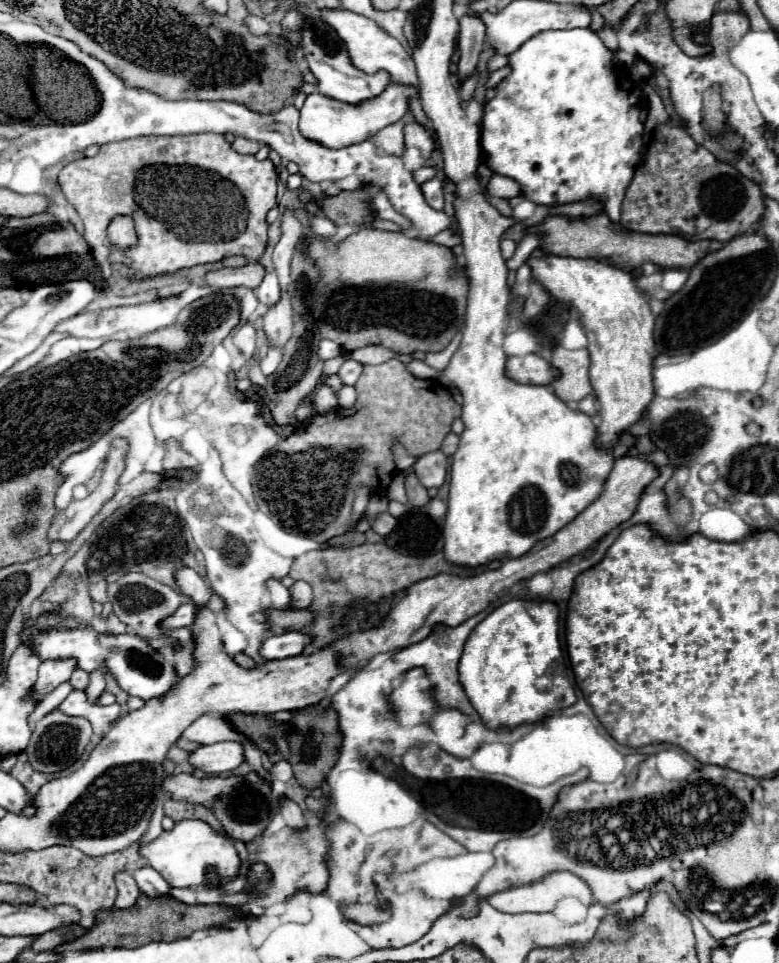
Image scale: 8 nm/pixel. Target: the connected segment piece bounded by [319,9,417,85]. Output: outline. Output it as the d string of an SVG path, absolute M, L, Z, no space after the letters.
M327 9L319 17L327 25L331 25L337 31L337 35L343 39L349 59L357 69L361 69L365 73L387 71L391 75L391 81L395 81L395 83L417 85L417 73L415 73L415 63L413 63L411 55L403 49L403 45L397 39L387 35L383 29L379 29L371 19L357 15L353 11L347 11L347 9Z

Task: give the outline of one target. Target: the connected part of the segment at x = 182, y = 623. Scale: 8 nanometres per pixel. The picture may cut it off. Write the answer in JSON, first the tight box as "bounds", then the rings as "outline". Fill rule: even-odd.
{"bounds":[165,603,199,627],"outline":[[[185,603],[179,607],[179,611],[175,613],[175,617],[167,617],[165,625],[167,627],[191,627],[197,619],[197,613],[199,613],[199,607],[193,605],[193,603]]]}

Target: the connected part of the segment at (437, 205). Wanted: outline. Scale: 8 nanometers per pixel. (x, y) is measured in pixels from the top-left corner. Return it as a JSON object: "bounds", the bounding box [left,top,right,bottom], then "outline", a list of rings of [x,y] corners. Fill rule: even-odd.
{"bounds":[421,177,445,211],"outline":[[[435,177],[435,179],[431,179],[431,181],[427,181],[427,183],[423,183],[423,185],[421,185],[421,189],[423,189],[423,195],[425,195],[427,203],[429,203],[433,209],[437,209],[437,211],[441,211],[441,209],[445,207],[443,183],[441,183],[441,181],[443,181],[441,177]]]}

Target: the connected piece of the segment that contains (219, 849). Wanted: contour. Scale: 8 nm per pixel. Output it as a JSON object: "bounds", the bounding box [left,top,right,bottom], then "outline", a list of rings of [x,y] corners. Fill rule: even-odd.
{"bounds":[139,819,243,887],"outline":[[[201,819],[177,821],[171,831],[163,831],[157,839],[141,843],[139,855],[171,887],[217,887],[223,883],[233,883],[241,875],[243,867],[243,857],[237,847],[229,843],[229,837],[221,831],[215,831]]]}

